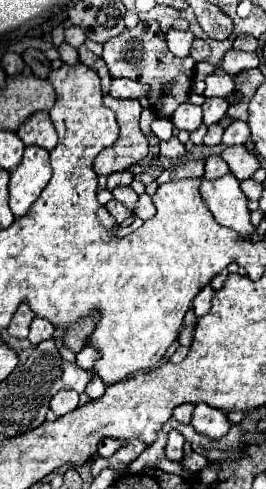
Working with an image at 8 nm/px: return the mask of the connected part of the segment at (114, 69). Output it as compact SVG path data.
M139 22L135 28L127 28L123 34L111 38L103 46L103 60L113 78L131 78L149 86L147 92L149 104L165 116L171 116L175 108L187 102L189 98L195 62L191 56L179 58L169 52L165 44L165 36L157 22Z

